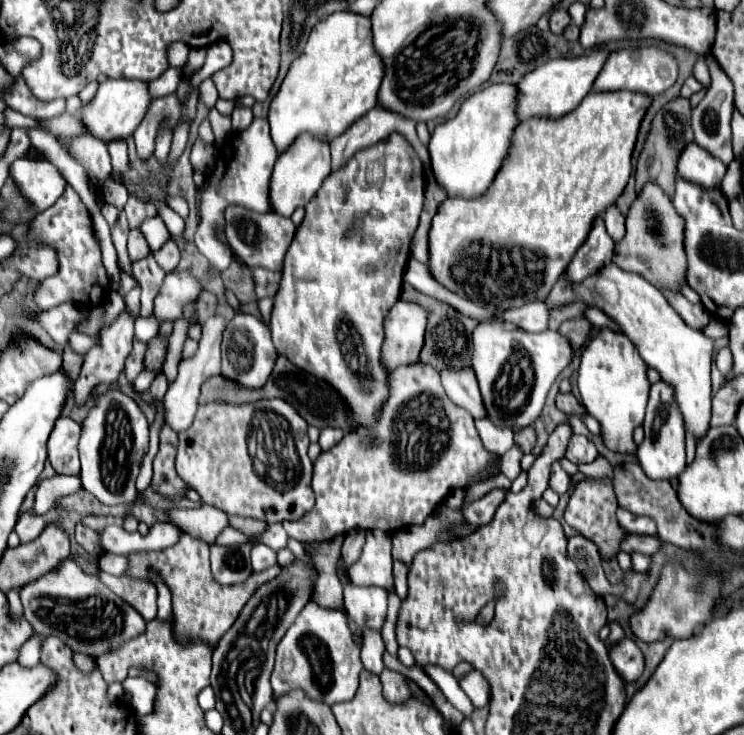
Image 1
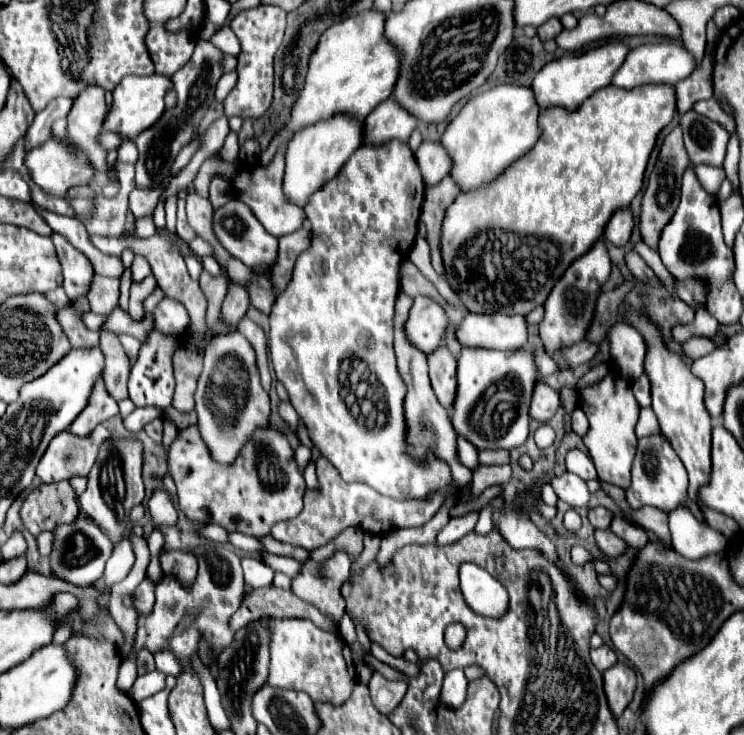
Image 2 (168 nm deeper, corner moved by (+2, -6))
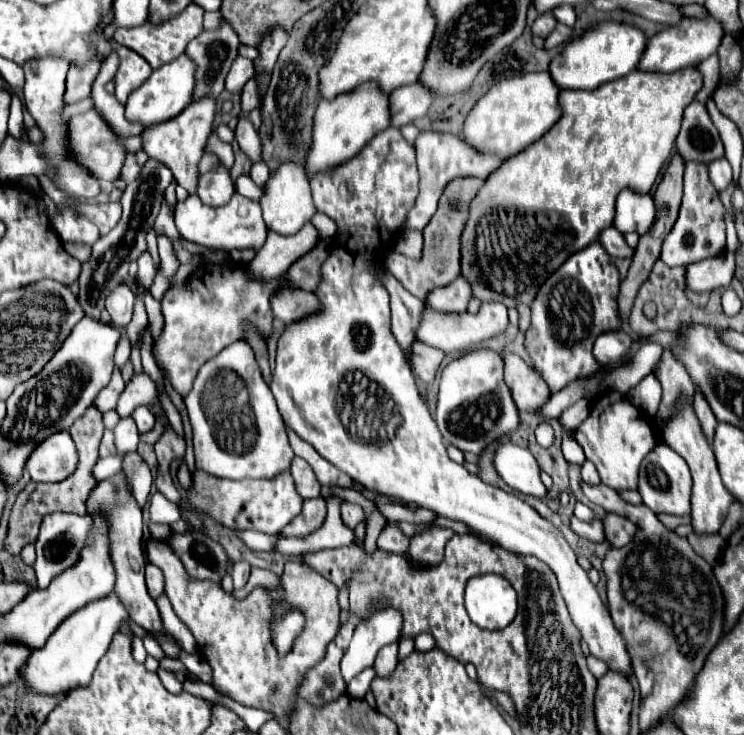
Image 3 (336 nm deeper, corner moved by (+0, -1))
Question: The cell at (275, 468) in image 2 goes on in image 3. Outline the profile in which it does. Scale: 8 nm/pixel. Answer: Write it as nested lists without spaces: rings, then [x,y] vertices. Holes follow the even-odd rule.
[[[197,470],[193,474],[193,490],[189,492],[187,502],[191,508],[203,512],[203,516],[213,518],[227,528],[281,534],[281,530],[301,512],[303,498],[295,492],[295,484],[289,472],[265,482],[233,482],[209,478],[207,474],[199,474]]]

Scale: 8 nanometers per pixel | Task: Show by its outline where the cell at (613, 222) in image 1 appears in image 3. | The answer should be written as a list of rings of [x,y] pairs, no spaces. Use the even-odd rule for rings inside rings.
[[[623,190],[617,198],[617,214],[615,214],[615,228],[621,234],[635,232],[645,234],[655,220],[655,202],[651,194],[641,194],[635,190]]]

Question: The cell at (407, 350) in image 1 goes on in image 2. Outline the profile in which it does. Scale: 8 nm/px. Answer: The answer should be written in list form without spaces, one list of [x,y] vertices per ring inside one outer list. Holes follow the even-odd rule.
[[[415,297],[409,317],[403,325],[403,333],[409,343],[429,355],[441,345],[443,327],[447,327],[445,311],[431,297]]]

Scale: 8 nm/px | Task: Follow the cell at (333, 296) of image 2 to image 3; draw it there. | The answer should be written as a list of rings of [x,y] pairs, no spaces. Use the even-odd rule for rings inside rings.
[[[389,128],[373,136],[363,146],[363,150],[351,160],[337,164],[331,170],[313,174],[311,178],[313,202],[319,212],[327,214],[337,222],[339,234],[335,238],[331,256],[321,268],[321,286],[315,292],[323,304],[323,310],[301,322],[289,324],[277,344],[277,368],[273,372],[273,380],[269,386],[277,400],[283,422],[301,440],[309,442],[327,462],[347,472],[355,482],[371,490],[401,496],[403,500],[419,504],[421,508],[429,508],[439,516],[461,520],[471,528],[475,528],[477,532],[491,536],[499,546],[503,546],[513,554],[537,556],[555,572],[569,614],[575,626],[581,630],[583,642],[587,642],[591,656],[603,660],[609,666],[609,670],[629,678],[633,666],[627,652],[627,644],[619,634],[619,630],[613,626],[607,608],[603,606],[595,586],[587,578],[587,572],[577,564],[577,556],[567,544],[567,540],[563,538],[563,534],[517,496],[481,482],[475,474],[467,472],[461,464],[449,460],[441,432],[437,430],[437,424],[433,422],[419,394],[419,388],[413,382],[413,372],[407,366],[403,352],[391,334],[389,294],[385,294],[381,282],[377,282],[375,276],[377,258],[373,254],[379,256],[383,252],[383,246],[401,228],[401,220],[405,220],[405,214],[409,212],[409,208],[413,208],[419,190],[417,184],[419,184],[419,176],[415,164],[415,148],[405,142],[405,138],[397,128]],[[349,372],[361,372],[363,376],[367,376],[369,382],[377,386],[377,390],[371,392],[371,404],[345,406],[341,402],[339,384],[347,378]]]

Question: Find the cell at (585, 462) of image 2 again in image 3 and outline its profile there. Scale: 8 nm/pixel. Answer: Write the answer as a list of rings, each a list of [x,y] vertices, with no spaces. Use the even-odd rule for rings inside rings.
[[[585,462],[585,464],[583,464],[581,476],[583,476],[583,480],[585,480],[587,484],[593,484],[593,486],[597,486],[597,484],[601,482],[601,480],[597,478],[597,468],[595,468],[591,462]]]

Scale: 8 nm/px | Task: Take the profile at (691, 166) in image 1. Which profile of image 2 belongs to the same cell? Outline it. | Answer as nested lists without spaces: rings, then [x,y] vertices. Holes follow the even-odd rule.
[[[695,165],[695,175],[699,179],[699,183],[711,193],[711,195],[717,195],[719,193],[719,187],[725,179],[725,169],[721,167],[711,167],[711,165]]]

